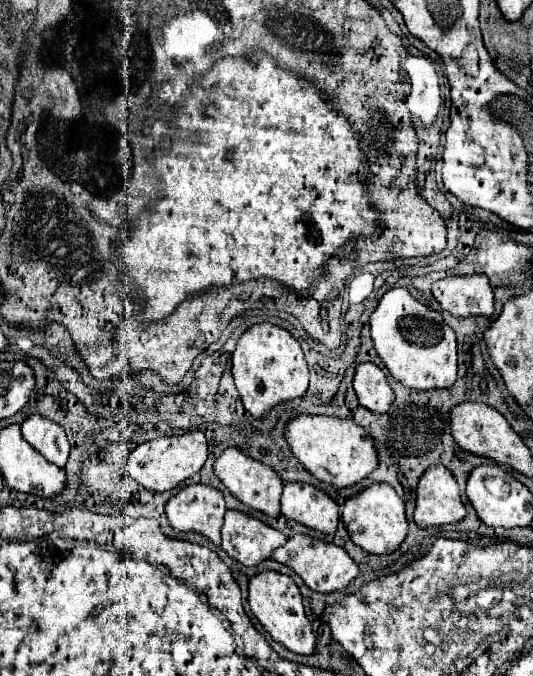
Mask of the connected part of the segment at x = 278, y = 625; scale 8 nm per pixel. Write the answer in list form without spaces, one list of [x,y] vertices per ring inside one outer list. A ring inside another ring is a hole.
[[[264,570],[256,574],[250,584],[248,584],[248,604],[252,614],[258,618],[258,622],[264,626],[264,630],[280,642],[284,648],[296,654],[312,654],[316,646],[316,638],[312,634],[312,626],[308,618],[304,616],[304,606],[302,606],[302,596],[294,580],[286,574],[274,572],[274,570]]]

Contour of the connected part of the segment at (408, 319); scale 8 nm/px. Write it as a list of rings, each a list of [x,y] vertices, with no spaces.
[[[406,288],[388,290],[370,314],[370,336],[374,348],[394,380],[408,388],[448,388],[456,382],[458,354],[456,336],[442,314],[418,302]]]

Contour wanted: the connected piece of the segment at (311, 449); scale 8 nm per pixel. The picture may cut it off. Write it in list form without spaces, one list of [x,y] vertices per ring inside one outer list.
[[[296,414],[284,428],[284,442],[312,476],[338,488],[346,488],[360,482],[378,464],[372,438],[354,420]]]

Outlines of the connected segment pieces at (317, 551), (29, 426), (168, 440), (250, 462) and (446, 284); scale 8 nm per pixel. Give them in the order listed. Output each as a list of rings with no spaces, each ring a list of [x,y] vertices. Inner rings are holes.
[[[304,534],[292,536],[284,546],[280,546],[278,550],[272,552],[272,558],[276,562],[292,568],[304,580],[304,584],[316,592],[344,590],[358,576],[358,566],[354,564],[354,560],[348,556],[348,552],[344,548],[324,542],[324,540],[304,536]]]
[[[34,414],[34,416],[28,416],[20,428],[22,428],[24,440],[36,452],[40,452],[44,458],[48,458],[52,464],[60,468],[66,464],[70,454],[70,444],[62,426],[58,426],[56,422],[40,414]]]
[[[194,430],[194,432],[180,434],[180,436],[162,436],[158,440],[140,444],[130,454],[130,458],[126,462],[126,470],[128,470],[130,478],[134,478],[144,488],[154,490],[154,492],[164,492],[164,490],[176,488],[180,482],[184,482],[186,478],[196,474],[204,466],[206,458],[208,458],[208,440],[206,440],[204,432]]]
[[[232,446],[232,448],[226,448],[214,462],[214,474],[218,476],[218,480],[240,500],[244,502],[248,508],[254,508],[254,510],[260,510],[268,516],[278,516],[280,514],[280,498],[282,498],[282,480],[278,478],[278,474],[250,458],[248,454],[244,454],[240,448]]]
[[[486,274],[452,276],[432,284],[434,300],[452,316],[492,316],[494,294]]]

